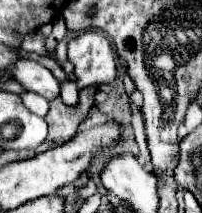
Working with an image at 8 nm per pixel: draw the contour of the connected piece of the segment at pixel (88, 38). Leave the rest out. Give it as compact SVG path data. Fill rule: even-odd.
M83 31L69 41L69 61L75 65L77 87L109 85L117 77L115 51L101 31Z

